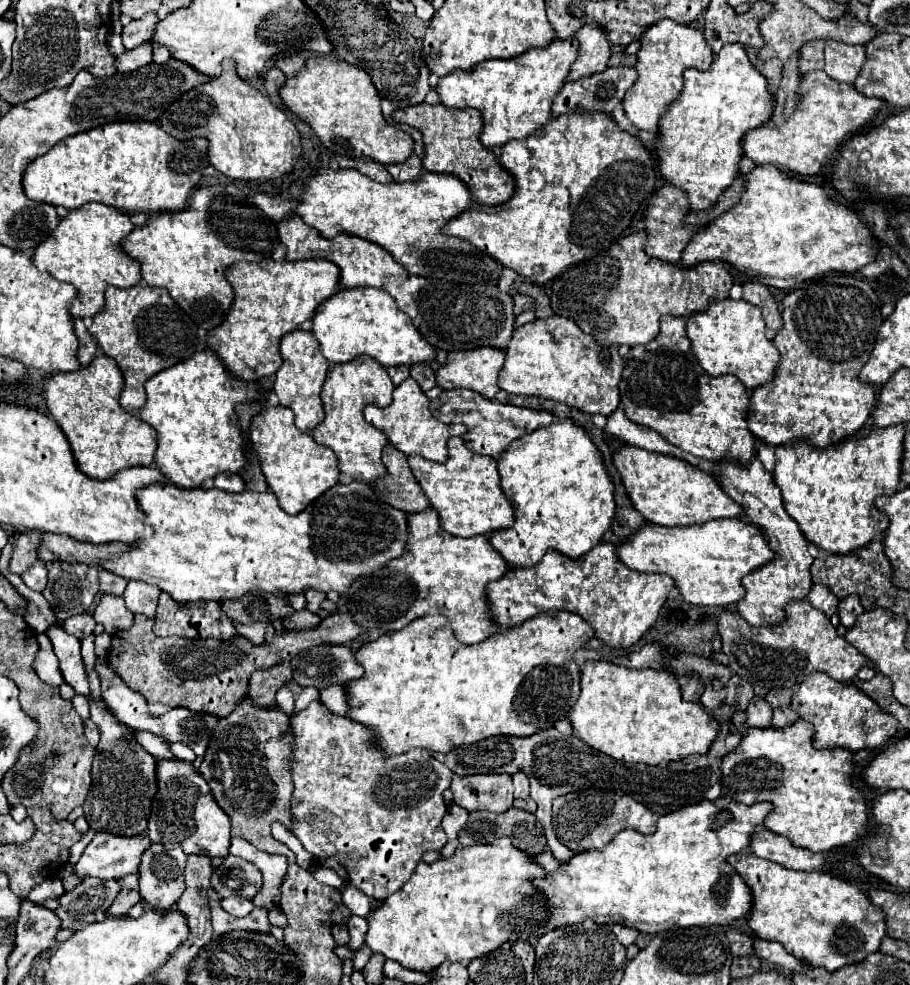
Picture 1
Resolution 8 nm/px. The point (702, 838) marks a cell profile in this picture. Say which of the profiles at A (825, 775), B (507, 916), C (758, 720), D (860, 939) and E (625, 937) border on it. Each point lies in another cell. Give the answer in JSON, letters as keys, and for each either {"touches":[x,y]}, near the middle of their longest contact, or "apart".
{"A":{"touches":[752,804]},"B":{"touches":[536,888]},"C":"apart","D":{"touches":[741,878]},"E":{"touches":[626,926]}}

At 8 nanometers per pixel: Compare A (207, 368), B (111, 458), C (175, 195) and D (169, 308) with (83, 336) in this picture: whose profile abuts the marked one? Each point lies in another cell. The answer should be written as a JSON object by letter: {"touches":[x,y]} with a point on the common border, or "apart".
{"A":"apart","B":{"touches":[91,361]},"C":"apart","D":{"touches":[93,337]}}

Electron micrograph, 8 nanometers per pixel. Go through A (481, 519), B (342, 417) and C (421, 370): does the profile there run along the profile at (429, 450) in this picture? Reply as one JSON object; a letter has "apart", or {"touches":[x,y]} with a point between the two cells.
{"A":{"touches":[437,461]},"B":{"touches":[377,406]},"C":{"touches":[418,385]}}

